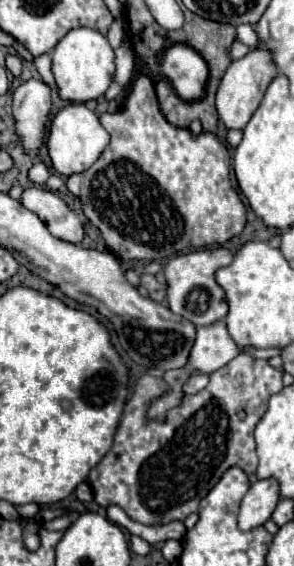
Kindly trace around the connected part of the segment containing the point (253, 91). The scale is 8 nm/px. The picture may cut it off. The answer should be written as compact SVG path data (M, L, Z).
M251 49L243 59L237 59L229 65L217 89L217 113L227 129L243 129L249 123L251 115L261 103L261 87L265 93L267 85L273 81L275 75L277 69L271 61L271 55L263 49Z

